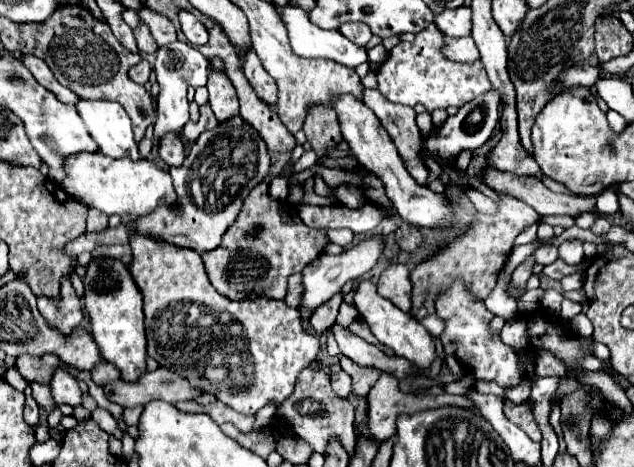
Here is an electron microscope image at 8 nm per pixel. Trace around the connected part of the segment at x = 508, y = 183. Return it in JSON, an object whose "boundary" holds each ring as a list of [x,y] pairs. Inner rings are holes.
{"boundary":[[[489,168],[485,172],[485,184],[491,186],[495,192],[507,192],[523,202],[527,202],[531,208],[537,210],[541,216],[571,216],[577,218],[583,212],[595,210],[595,198],[581,198],[571,194],[557,194],[551,192],[541,184],[537,178],[521,178],[515,174],[505,174]]]}

